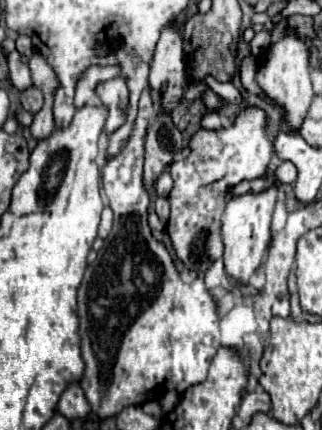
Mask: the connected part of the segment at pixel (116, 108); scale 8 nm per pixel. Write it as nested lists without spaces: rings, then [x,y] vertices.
[[[122,78],[108,80],[96,88],[96,94],[102,98],[104,106],[108,108],[108,118],[106,118],[106,132],[114,132],[118,126],[124,122],[124,108],[128,104],[128,88]]]

